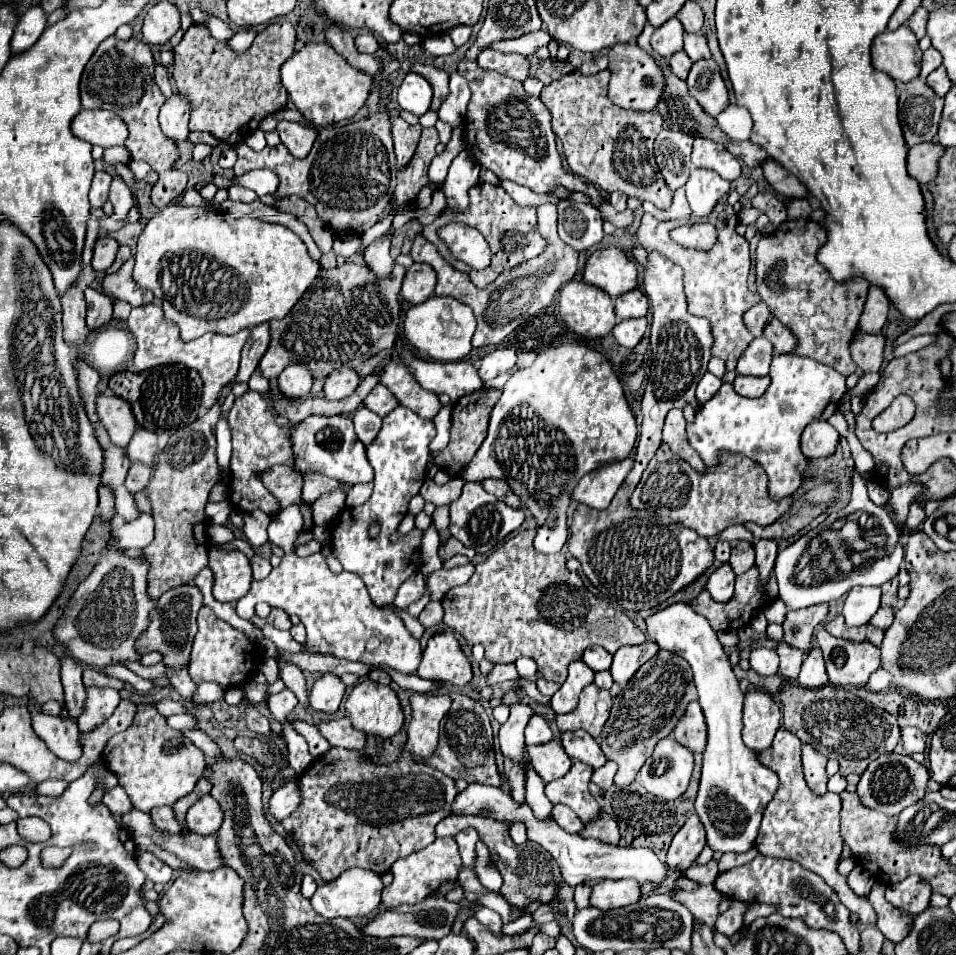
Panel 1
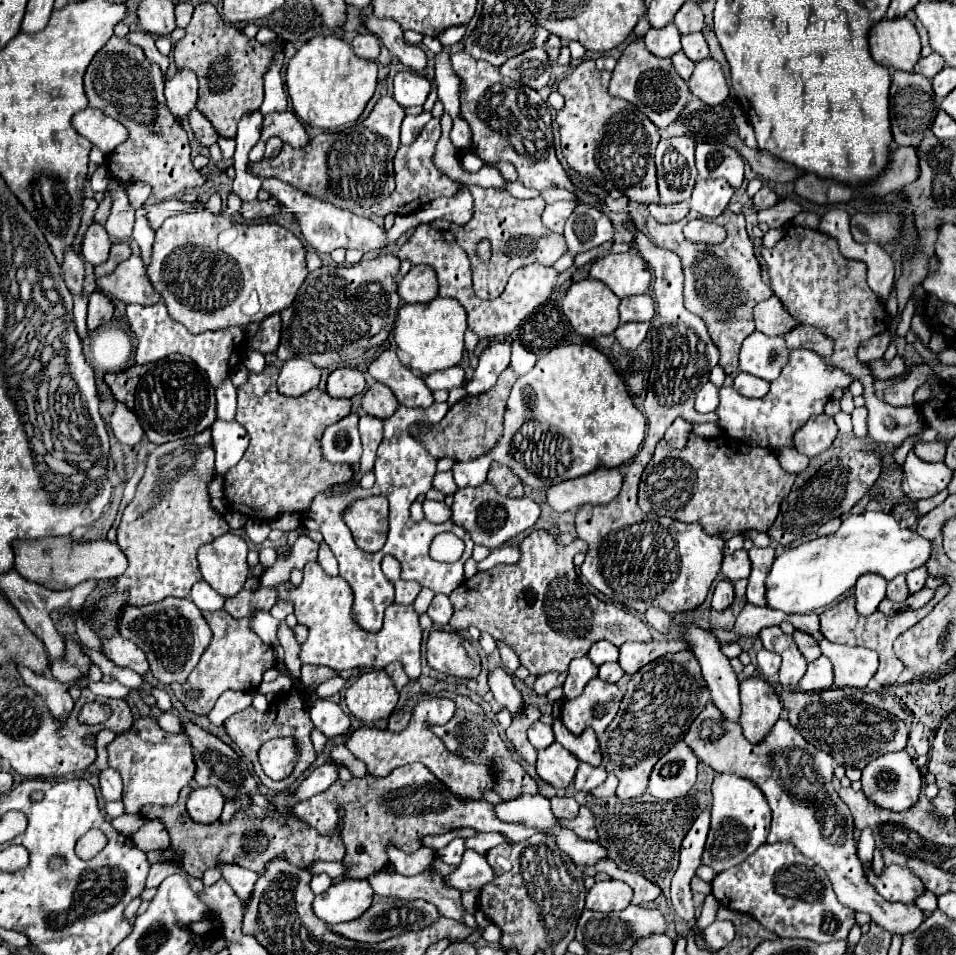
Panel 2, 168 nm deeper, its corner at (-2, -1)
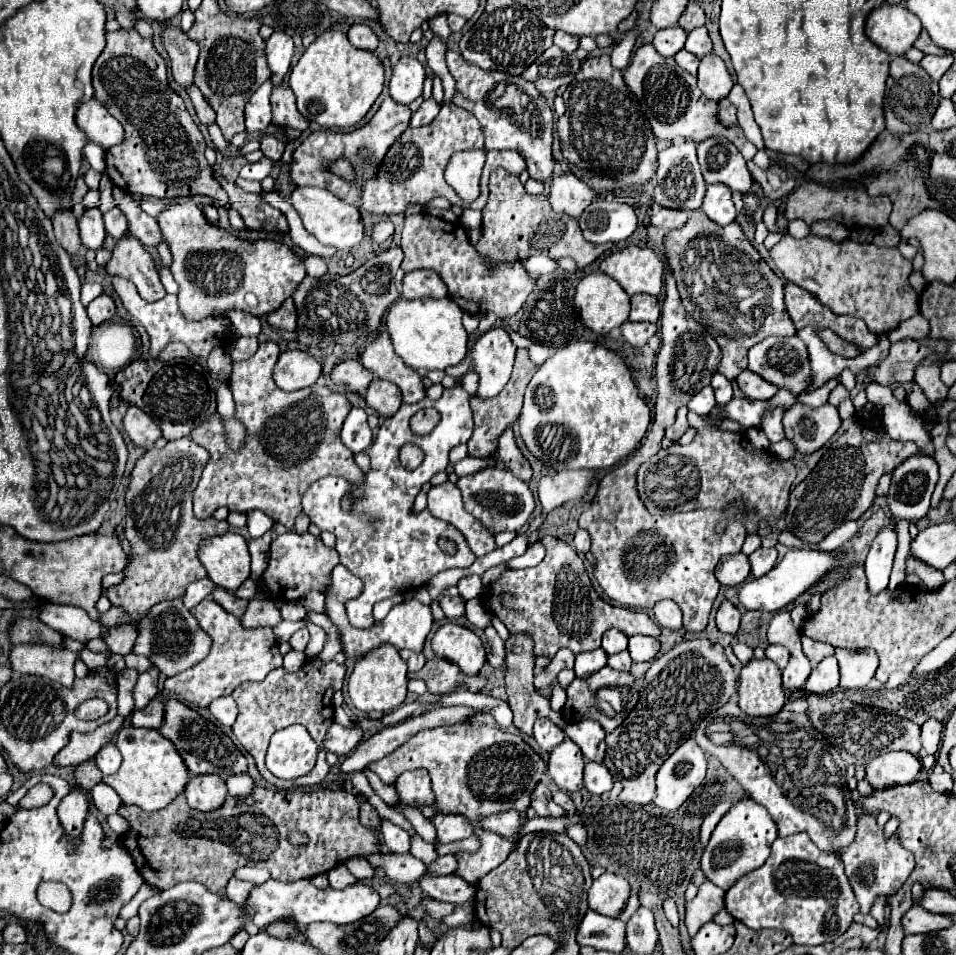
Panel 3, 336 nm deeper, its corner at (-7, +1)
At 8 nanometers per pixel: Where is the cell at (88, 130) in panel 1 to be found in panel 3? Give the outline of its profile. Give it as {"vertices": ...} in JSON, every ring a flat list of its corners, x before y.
{"vertices":[[96,98,82,102,74,118,76,118,76,126,84,130,88,140,96,142,104,150,116,146,124,138,122,124,114,116,110,116,108,110]]}

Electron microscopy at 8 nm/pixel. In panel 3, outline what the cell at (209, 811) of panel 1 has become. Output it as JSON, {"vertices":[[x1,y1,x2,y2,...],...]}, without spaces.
{"vertices":[[200,774,192,776,186,784,186,800,188,806,200,812,212,812,222,806,226,800,226,782,218,774]]}

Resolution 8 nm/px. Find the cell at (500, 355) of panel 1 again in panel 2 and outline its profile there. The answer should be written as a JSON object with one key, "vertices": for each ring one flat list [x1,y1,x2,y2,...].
{"vertices":[[495,342,491,348,483,350,483,354,479,356,477,370,473,378,465,384,465,390,469,394,479,394,493,388,499,374,509,366,509,358,511,358,509,342]]}

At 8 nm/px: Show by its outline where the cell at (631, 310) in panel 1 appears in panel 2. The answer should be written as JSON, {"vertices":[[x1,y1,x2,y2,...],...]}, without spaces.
{"vertices":[[639,294,639,296,627,296,619,304,619,314,621,322,649,322,653,318,655,306,653,298,649,294]]}

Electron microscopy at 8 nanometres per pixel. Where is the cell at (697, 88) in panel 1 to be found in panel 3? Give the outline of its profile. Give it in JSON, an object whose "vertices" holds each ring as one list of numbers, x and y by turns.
{"vertices":[[706,54,700,60,700,68,698,68,698,88,702,90,702,94,714,102,720,102,722,98,728,96,730,88,732,88,732,78,730,72,724,64,722,58,718,58,716,54]]}

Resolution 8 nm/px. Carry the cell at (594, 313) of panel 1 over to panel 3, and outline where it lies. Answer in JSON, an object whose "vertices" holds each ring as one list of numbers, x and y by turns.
{"vertices":[[594,272,588,274,580,280,580,284,576,286,576,296,574,296,574,304,580,310,582,322,594,330,596,334,608,334,612,328,622,326,628,320,630,314,630,298,624,292,624,288,610,276,606,276,604,272]]}

